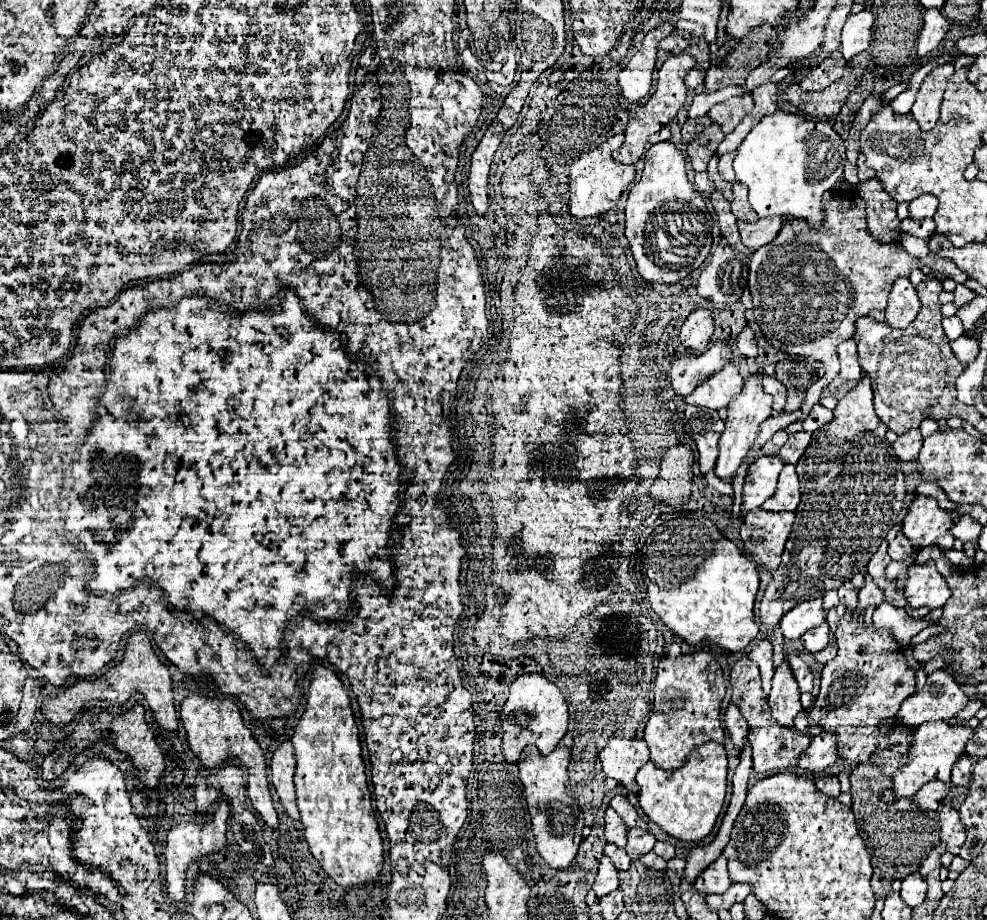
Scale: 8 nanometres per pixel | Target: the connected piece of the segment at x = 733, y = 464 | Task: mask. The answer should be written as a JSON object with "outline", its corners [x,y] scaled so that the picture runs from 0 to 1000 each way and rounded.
{"outline":[[[760,409],[756,415],[754,415],[754,422],[752,426],[738,439],[738,454],[736,454],[736,467],[732,470],[729,474],[729,496],[727,496],[727,502],[723,507],[723,513],[729,522],[738,522],[738,524],[744,524],[744,517],[746,517],[746,511],[752,507],[752,502],[756,500],[758,491],[762,489],[764,485],[764,478],[768,474],[768,467],[770,467],[770,461],[782,450],[782,430],[776,428],[772,424],[772,417],[768,411]]]}

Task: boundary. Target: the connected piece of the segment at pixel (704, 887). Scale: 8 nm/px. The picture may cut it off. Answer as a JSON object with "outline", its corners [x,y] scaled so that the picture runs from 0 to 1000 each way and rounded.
{"outline":[[[729,930],[725,937],[721,937],[703,959],[703,965],[711,972],[734,972],[740,963],[740,952],[736,946],[736,933]]]}

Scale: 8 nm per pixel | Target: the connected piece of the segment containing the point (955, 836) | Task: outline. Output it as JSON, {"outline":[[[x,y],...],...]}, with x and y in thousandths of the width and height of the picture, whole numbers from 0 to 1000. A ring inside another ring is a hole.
{"outline":[[[954,874],[950,878],[950,889],[952,889],[952,913],[958,917],[958,924],[963,928],[971,928],[979,913],[979,904],[973,893],[971,880],[967,880],[960,874]]]}

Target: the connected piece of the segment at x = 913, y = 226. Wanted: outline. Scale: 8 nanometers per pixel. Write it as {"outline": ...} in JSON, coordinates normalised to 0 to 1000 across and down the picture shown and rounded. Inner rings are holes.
{"outline":[[[916,237],[912,241],[912,254],[924,254],[928,259],[942,259],[946,254],[946,239],[944,237],[938,237],[938,239]]]}

